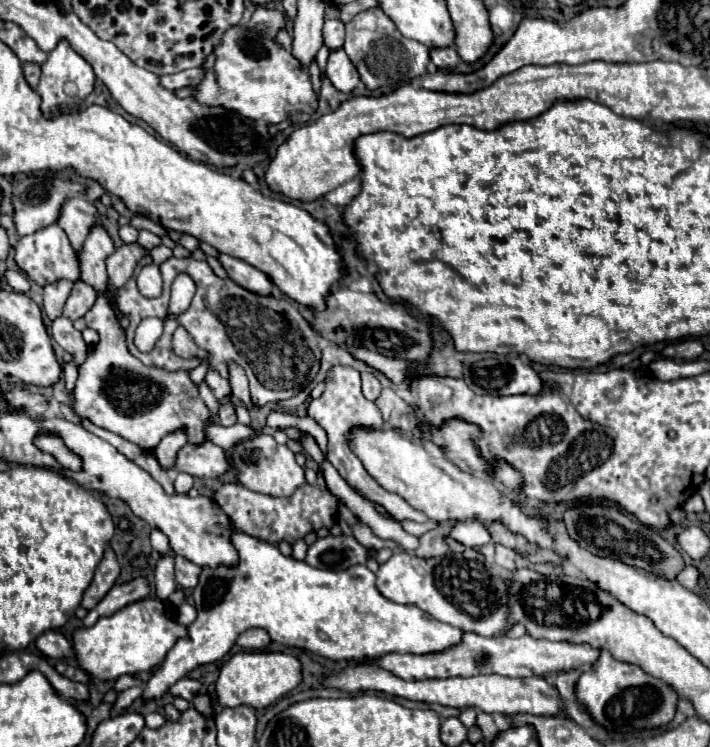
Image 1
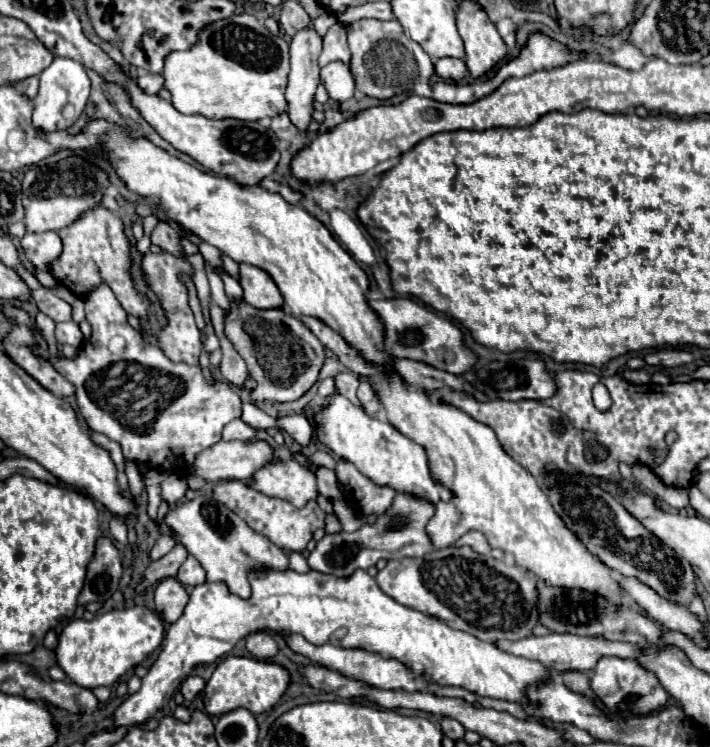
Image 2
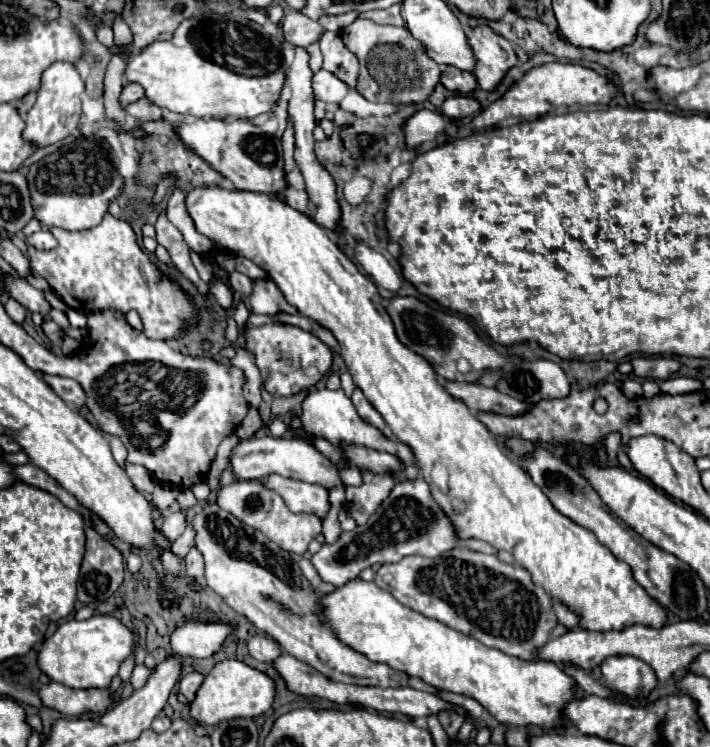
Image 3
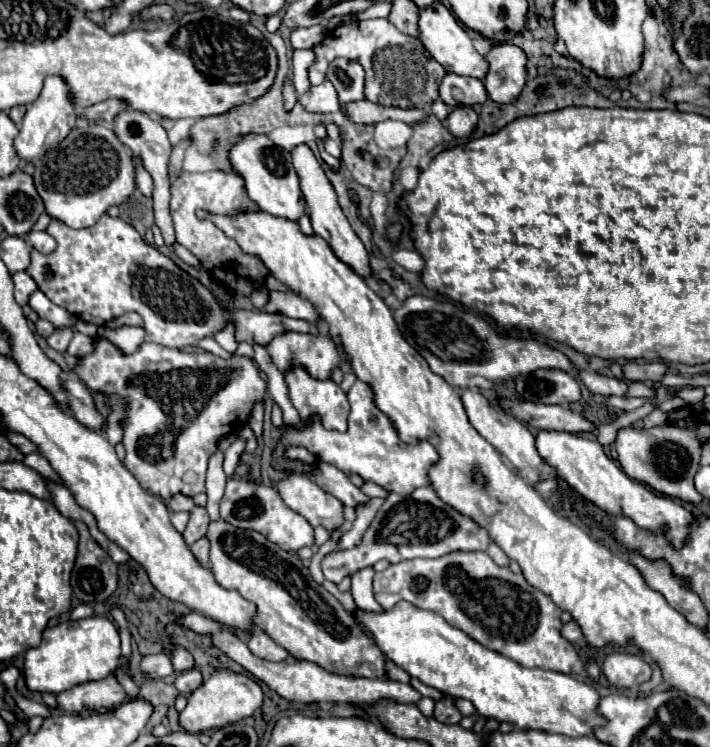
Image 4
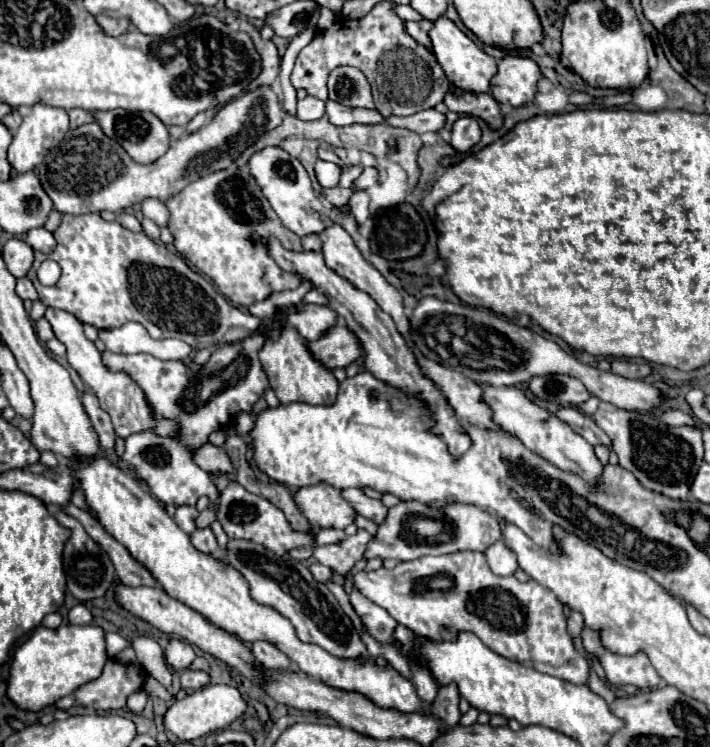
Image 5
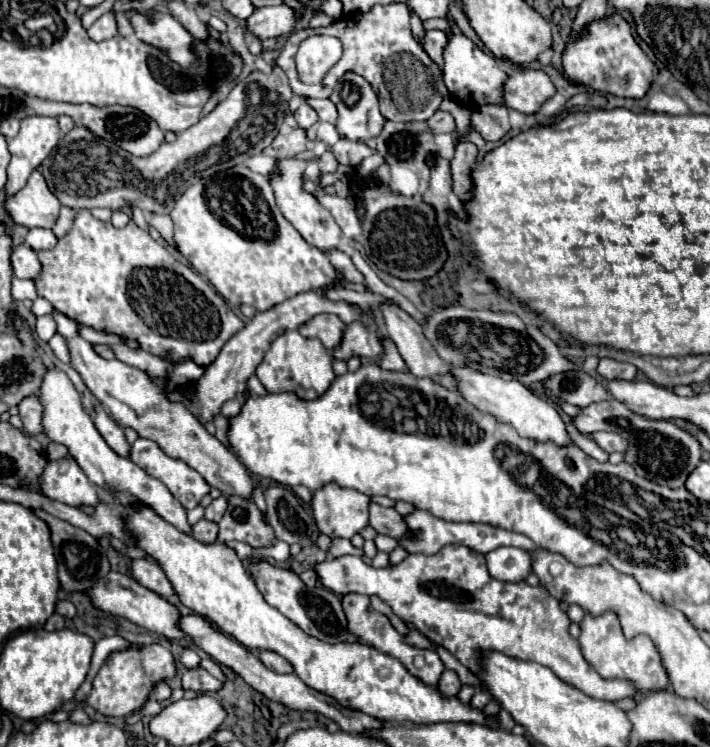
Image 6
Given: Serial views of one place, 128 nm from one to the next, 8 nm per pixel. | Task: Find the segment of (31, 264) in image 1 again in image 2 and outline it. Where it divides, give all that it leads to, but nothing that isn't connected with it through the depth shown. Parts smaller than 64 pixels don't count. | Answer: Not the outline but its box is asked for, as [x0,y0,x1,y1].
[22,232,62,270]

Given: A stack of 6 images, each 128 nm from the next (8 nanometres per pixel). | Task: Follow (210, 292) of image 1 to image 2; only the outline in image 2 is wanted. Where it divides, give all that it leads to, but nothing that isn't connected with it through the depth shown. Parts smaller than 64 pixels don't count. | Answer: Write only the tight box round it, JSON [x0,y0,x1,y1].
[142,252,326,402]

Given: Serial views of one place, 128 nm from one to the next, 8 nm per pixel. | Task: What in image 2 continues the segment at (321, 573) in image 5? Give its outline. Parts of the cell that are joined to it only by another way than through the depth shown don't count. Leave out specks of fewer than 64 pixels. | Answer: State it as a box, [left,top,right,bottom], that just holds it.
[308,492,434,576]

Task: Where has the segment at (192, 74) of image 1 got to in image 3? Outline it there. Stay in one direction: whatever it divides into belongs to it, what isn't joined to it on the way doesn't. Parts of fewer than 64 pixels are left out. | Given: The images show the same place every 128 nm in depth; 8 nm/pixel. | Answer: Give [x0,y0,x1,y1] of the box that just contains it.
[120,84,144,110]

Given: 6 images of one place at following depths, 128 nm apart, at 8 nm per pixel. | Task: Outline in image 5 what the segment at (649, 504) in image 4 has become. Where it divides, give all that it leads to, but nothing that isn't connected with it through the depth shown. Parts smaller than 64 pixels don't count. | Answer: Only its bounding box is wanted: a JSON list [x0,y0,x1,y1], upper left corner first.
[480,384,602,484]

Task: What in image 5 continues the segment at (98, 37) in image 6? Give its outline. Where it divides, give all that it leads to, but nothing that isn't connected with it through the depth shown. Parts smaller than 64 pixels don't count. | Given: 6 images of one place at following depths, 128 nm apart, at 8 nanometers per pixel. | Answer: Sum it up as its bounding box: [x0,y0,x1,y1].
[96,16,130,36]

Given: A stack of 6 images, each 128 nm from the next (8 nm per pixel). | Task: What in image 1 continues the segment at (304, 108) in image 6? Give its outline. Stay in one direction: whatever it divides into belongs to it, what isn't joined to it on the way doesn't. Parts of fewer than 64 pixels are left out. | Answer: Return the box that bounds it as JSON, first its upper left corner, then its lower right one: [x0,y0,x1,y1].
[326,50,360,94]

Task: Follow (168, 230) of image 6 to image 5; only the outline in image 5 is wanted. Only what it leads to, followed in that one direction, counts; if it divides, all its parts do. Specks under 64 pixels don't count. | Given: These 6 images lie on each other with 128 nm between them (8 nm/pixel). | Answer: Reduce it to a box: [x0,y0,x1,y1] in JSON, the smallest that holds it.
[142,198,170,226]

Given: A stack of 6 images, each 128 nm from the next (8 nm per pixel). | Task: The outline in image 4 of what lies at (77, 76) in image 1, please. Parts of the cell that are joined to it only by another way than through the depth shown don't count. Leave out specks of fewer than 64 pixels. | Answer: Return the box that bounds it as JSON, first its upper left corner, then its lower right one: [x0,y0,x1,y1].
[14,76,78,162]

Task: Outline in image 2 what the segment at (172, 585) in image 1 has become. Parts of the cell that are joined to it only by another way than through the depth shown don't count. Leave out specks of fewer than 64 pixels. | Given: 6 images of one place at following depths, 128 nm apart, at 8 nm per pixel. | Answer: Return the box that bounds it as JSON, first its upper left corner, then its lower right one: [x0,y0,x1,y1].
[150,534,176,560]

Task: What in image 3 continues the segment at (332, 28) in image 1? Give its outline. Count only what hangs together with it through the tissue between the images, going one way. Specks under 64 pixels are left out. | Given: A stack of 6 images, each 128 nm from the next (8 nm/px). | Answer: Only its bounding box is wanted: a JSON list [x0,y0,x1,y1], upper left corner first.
[320,32,358,88]

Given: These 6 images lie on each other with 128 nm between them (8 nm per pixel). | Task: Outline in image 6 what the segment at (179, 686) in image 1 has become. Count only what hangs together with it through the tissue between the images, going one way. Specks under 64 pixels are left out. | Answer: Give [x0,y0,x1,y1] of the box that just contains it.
[182,668,224,692]

